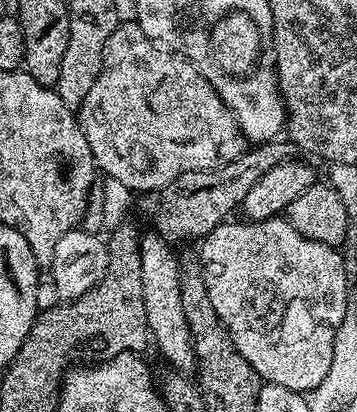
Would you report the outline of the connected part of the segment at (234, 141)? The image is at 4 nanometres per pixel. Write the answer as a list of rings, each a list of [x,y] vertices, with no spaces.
[[[134,20],[121,21],[108,37],[102,72],[98,72],[94,88],[86,92],[84,102],[78,107],[78,125],[90,144],[92,161],[99,173],[122,180],[133,192],[163,191],[178,175],[195,170],[217,170],[240,157],[246,149],[246,139],[236,117],[209,84],[208,75],[183,54],[150,40]]]

